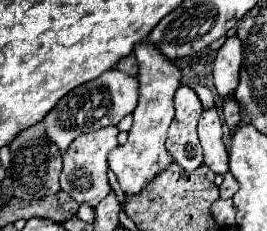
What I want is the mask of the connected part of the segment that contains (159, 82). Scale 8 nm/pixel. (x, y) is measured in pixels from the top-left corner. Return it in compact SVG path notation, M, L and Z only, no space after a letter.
M143 41L135 47L135 57L139 63L139 101L133 111L133 127L125 145L119 145L109 153L109 169L115 173L125 197L139 195L145 185L149 185L161 171L165 171L173 159L165 151L167 129L173 119L173 93L179 87L181 73L173 61L157 53L157 49Z

